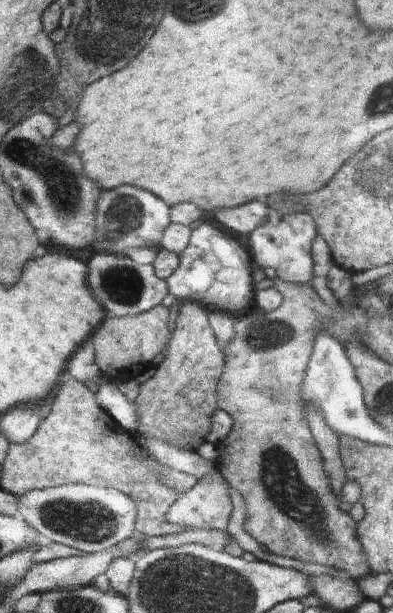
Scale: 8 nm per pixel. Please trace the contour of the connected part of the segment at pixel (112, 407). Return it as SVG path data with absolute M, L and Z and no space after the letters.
M100 382L98 392L95 393L96 401L100 402L103 410L130 433L138 432L138 420L136 420L136 408L134 402L130 403L126 396L116 386L117 383Z

